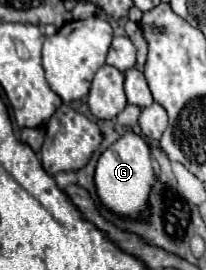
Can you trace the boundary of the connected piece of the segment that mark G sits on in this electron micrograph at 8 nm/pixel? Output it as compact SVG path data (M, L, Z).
M127 131L119 137L97 161L95 169L95 185L99 199L115 213L125 217L147 215L147 195L151 191L151 183L155 183L155 171L151 167L151 155L145 139L133 131Z

